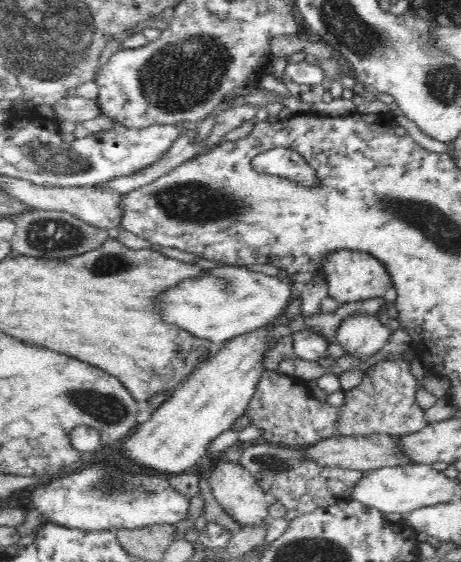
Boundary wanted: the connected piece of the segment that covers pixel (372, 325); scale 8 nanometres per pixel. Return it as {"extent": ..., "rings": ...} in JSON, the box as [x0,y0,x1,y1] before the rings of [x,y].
{"extent":[334,313,392,360],"rings":[[[355,313],[343,319],[334,341],[341,345],[345,354],[367,360],[387,345],[392,332],[375,315]]]}

